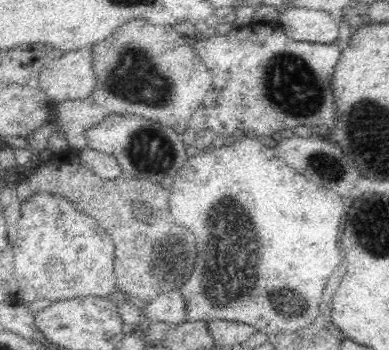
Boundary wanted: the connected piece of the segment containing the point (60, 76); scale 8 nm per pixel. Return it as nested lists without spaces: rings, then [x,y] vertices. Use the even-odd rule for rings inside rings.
[[[92,49],[60,53],[39,71],[39,85],[55,103],[86,99],[96,87]]]

